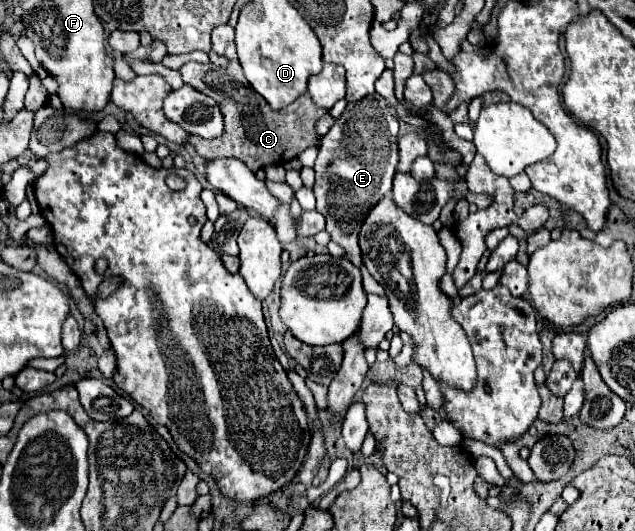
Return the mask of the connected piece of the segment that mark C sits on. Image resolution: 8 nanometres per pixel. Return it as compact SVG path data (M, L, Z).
M223 24L217 26L211 34L213 40L213 50L219 56L225 56L229 60L227 68L215 66L211 62L207 64L197 64L197 62L187 62L181 68L183 82L197 88L199 92L211 96L217 100L223 118L225 118L225 132L221 138L215 140L203 140L197 136L189 136L191 146L197 150L199 156L205 160L209 158L239 158L249 166L251 172L257 172L259 168L267 164L285 164L293 158L297 158L305 148L315 146L319 148L319 136L315 134L315 122L327 114L327 110L317 110L313 106L313 100L309 94L303 94L297 98L293 104L289 104L283 110L271 110L269 104L251 88L251 84L243 78L243 70L239 66L237 54L235 54L235 42L233 42L233 26Z

